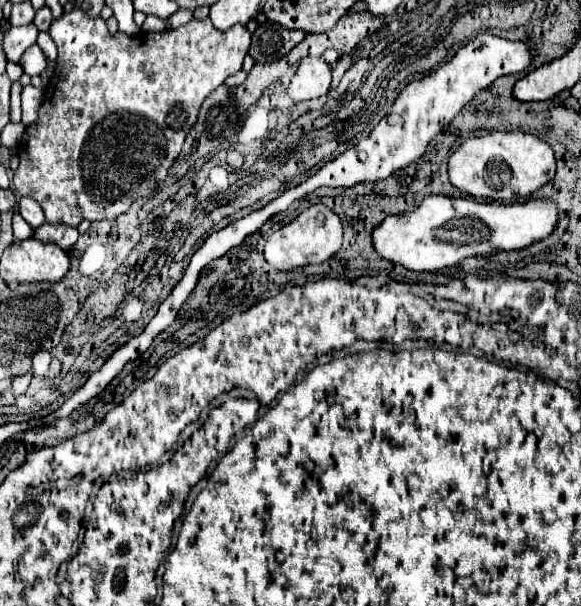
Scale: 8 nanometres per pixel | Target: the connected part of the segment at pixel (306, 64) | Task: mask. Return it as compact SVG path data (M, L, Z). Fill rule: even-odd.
M323 58L301 60L291 84L289 94L293 100L315 100L329 92L331 88L331 68Z

